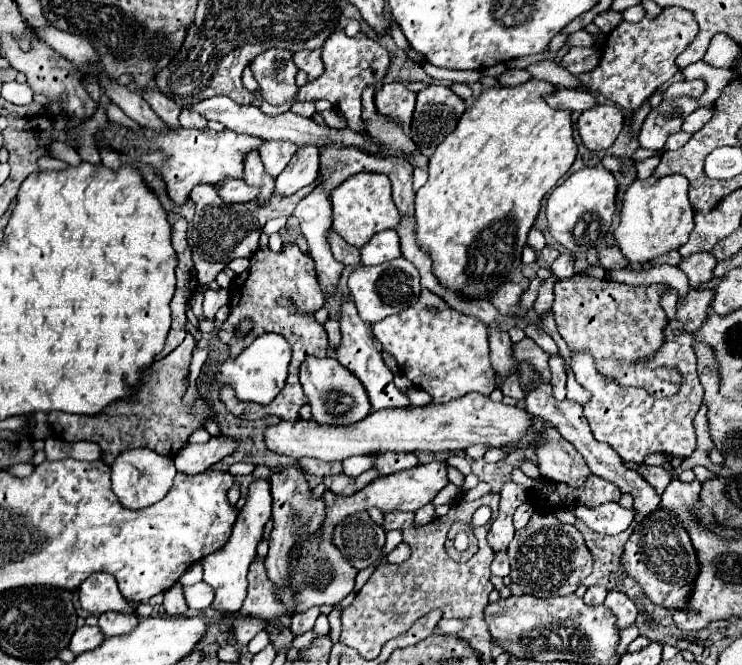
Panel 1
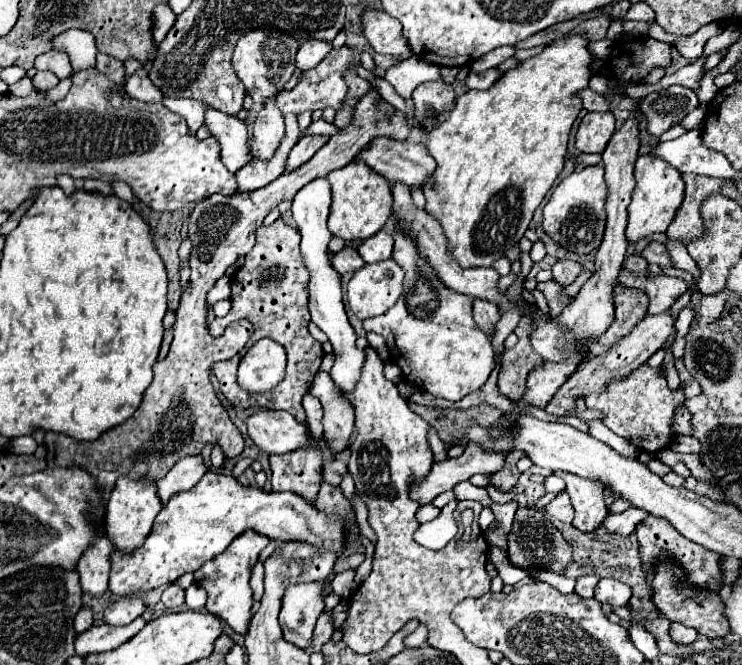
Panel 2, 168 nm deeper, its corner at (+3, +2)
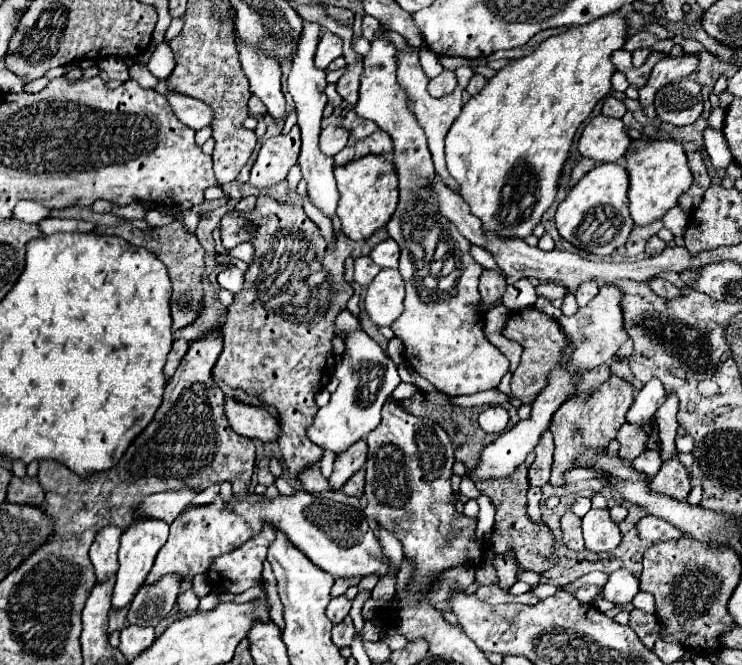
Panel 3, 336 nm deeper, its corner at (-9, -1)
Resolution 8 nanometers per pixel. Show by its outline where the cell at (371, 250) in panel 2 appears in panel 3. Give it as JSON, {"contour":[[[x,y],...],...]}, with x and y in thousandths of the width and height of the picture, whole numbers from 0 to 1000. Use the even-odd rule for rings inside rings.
{"contour":[[[523,359],[523,362],[515,362],[512,368],[507,368],[507,371],[499,377],[499,386],[501,386],[501,392],[504,392],[509,402],[534,405],[534,402],[536,402],[539,374],[536,374],[534,362]]]}

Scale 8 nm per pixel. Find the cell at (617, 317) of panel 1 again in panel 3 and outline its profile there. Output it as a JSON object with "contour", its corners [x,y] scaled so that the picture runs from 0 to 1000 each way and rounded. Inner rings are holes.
{"contour":[[[728,426],[728,429],[722,432],[722,438],[725,438],[725,447],[736,447],[736,450],[744,453],[744,450],[760,447],[763,432],[755,429],[755,426]]]}

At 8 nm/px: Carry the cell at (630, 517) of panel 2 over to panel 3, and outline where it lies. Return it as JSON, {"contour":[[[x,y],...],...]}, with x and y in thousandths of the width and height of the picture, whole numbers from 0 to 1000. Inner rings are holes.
{"contour":[[[873,774],[860,786],[860,802],[863,802],[863,808],[868,808],[879,817],[922,808],[922,802],[916,795],[911,795],[906,786],[895,783],[889,777],[881,777],[881,774]]]}

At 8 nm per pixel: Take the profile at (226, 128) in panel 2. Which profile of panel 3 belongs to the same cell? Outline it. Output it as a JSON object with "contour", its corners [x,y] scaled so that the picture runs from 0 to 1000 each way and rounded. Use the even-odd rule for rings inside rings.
{"contour":[[[226,137],[224,143],[235,173],[253,191],[259,191],[261,197],[280,191],[286,185],[286,164],[280,164],[280,158],[275,158],[272,152],[264,152],[259,146]]]}

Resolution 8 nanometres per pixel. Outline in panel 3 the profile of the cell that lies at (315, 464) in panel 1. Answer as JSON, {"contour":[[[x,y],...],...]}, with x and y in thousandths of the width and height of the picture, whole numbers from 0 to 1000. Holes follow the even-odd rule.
{"contour":[[[485,705],[485,711],[474,714],[474,717],[464,726],[461,741],[472,744],[472,747],[488,747],[488,741],[491,741],[491,705]]]}

